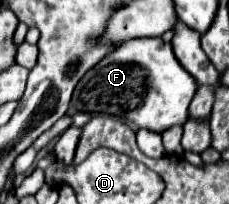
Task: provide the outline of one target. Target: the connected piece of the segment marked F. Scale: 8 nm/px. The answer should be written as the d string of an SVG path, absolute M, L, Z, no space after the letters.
M136 38L124 42L86 72L72 94L72 108L78 112L118 116L138 128L162 134L168 128L186 124L186 118L190 118L190 100L196 92L198 82L178 64L168 42L162 38Z

